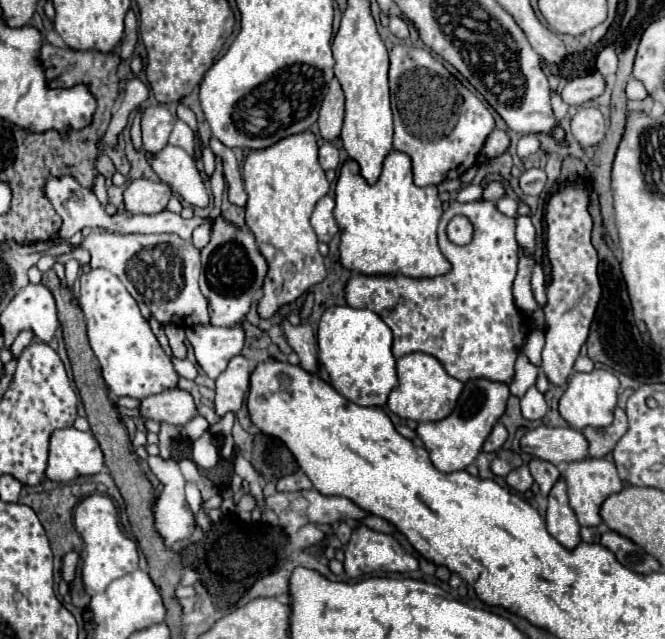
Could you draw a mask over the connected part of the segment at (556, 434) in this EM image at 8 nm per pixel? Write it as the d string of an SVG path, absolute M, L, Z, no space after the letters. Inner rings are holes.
M538 426L528 430L520 438L522 452L552 462L574 462L584 460L588 454L588 442L582 432L572 428L552 428L552 426Z

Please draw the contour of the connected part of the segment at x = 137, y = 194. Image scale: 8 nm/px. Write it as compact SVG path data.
M138 178L124 190L124 210L128 214L158 214L166 208L170 196L168 184Z

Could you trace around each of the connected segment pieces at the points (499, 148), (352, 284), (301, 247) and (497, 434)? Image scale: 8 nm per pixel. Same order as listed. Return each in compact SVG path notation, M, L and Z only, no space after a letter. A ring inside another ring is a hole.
M496 128L496 130L492 130L492 134L488 136L488 140L486 140L484 148L482 148L482 154L486 154L490 160L500 158L500 156L506 152L508 144L510 144L510 138L506 136L506 132L502 132L502 130Z
M492 180L492 182L488 182L488 184L484 186L484 192L482 192L482 198L480 198L480 200L476 200L476 202L466 202L466 204L454 200L454 202L450 204L450 208L442 214L440 226L438 226L438 244L440 244L440 250L442 250L442 254L446 256L446 260L452 264L450 272L446 272L446 274L442 274L442 276L436 276L436 278L408 278L408 276L402 276L402 274L386 274L386 276L354 274L354 276L350 278L350 282L348 282L348 286L346 286L346 300L348 300L348 304L350 304L352 308L368 308L368 310L374 310L374 312L390 326L390 330L394 332L392 352L394 352L396 358L402 358L402 356L412 354L412 352L426 352L426 354L436 356L436 358L444 364L444 368L448 370L448 374L454 376L454 378L458 378L458 380L462 380L462 382L470 382L470 380L478 380L478 378L486 378L486 380L490 380L490 382L502 382L502 384L510 384L510 382L512 382L512 378L514 378L514 362L516 362L518 354L522 352L522 346L524 346L524 342L526 342L526 338L528 338L530 326L528 326L528 318L526 318L524 312L520 312L520 308L514 304L514 296L512 296L512 282L514 282L516 272L518 272L518 242L516 242L516 238L514 238L516 218L508 218L508 216L504 216L504 214L496 208L496 202L498 202L500 198L504 198L504 196L506 196L506 186L504 186L504 182ZM458 214L466 216L466 218L472 222L472 226L474 226L472 242L466 244L466 246L454 246L454 244L448 240L448 236L446 236L446 226L448 226L448 222L450 222L454 216L458 216Z
M310 130L284 138L268 150L248 152L242 176L248 194L246 226L254 234L258 250L268 264L256 308L260 318L272 318L280 308L296 302L326 278L324 258L318 252L318 238L310 226L310 214L316 202L328 194L330 182L318 164L318 144Z
M498 422L498 424L492 428L492 432L490 432L490 436L486 438L486 442L484 442L484 452L496 452L496 450L500 450L500 446L506 442L506 438L508 438L506 426Z

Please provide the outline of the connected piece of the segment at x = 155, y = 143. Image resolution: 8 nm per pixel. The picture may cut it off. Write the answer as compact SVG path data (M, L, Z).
M166 106L146 108L142 114L142 140L144 140L144 152L158 154L166 144L168 136L174 128L174 116L168 112Z

